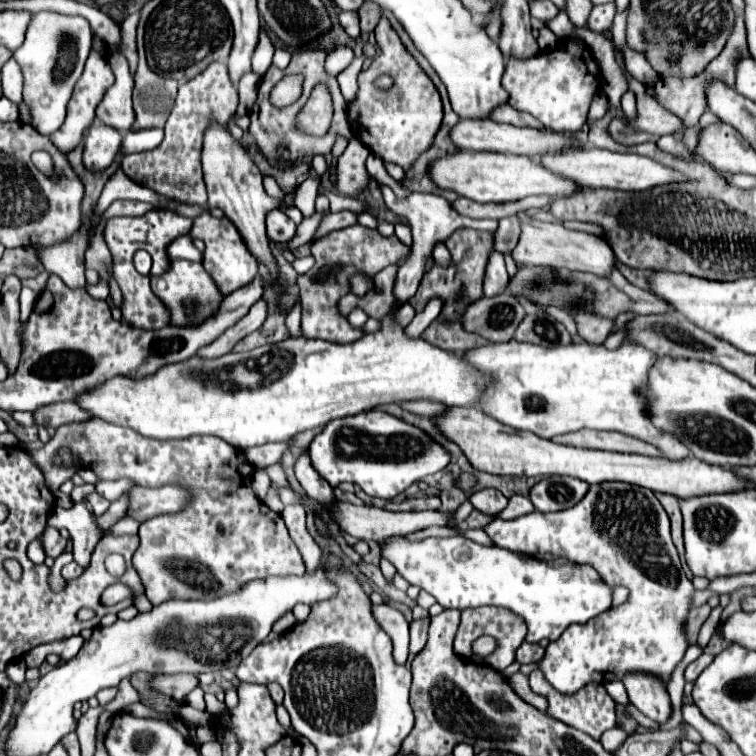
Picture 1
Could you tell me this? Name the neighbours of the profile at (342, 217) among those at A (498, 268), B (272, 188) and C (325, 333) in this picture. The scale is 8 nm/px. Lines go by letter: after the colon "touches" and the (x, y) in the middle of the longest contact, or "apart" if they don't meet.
A: apart
B: apart
C: touches (336, 229)

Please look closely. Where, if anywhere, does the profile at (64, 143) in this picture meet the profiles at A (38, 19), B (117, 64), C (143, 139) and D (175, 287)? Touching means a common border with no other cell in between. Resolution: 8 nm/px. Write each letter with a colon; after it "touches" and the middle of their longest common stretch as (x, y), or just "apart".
A: touches (73, 88)
B: touches (108, 89)
C: apart
D: apart

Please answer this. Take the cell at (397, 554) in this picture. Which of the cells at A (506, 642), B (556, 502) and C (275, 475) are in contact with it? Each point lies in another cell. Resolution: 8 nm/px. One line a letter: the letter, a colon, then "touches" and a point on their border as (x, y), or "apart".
A: touches (506, 608)
B: apart
C: apart

